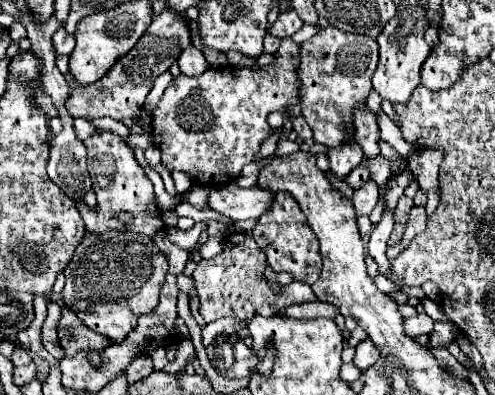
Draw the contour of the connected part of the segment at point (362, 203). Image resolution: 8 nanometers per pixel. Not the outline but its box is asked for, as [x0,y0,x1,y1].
[354,178,378,216]

